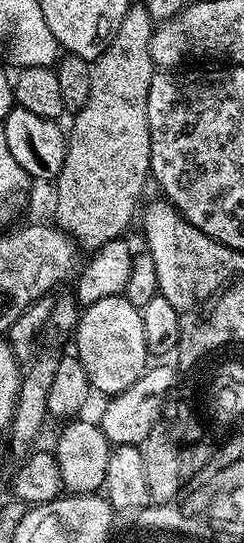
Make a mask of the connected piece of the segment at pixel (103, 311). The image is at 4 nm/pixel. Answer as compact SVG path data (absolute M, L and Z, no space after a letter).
M123 295L97 299L80 312L73 334L74 356L78 357L92 390L96 394L114 395L133 387L149 368L145 327L141 327L141 310Z

